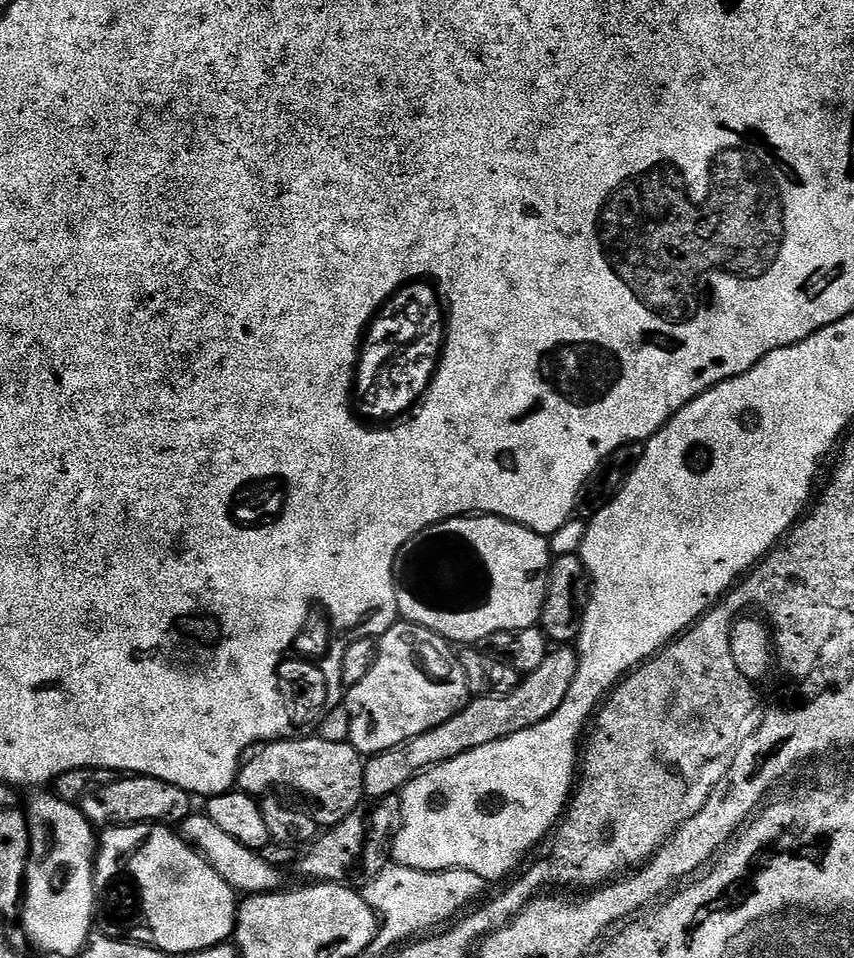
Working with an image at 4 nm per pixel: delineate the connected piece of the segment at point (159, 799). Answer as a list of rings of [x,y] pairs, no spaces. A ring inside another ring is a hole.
[[[126,776],[115,779],[111,784],[99,787],[92,795],[85,795],[80,809],[93,826],[123,826],[125,824],[183,825],[184,819],[193,813],[193,797],[162,779],[153,776]]]

